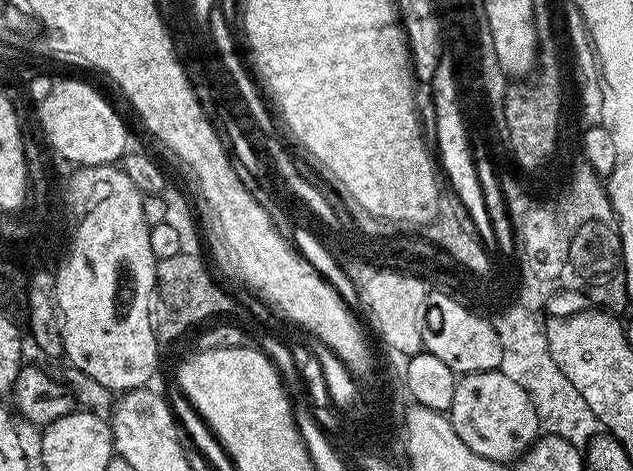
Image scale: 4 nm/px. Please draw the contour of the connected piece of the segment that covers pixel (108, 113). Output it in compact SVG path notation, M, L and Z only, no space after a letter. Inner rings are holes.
M55 81L54 87L37 107L42 130L50 146L62 158L75 162L75 167L109 166L117 163L128 150L126 126L110 107L110 102L86 82Z

